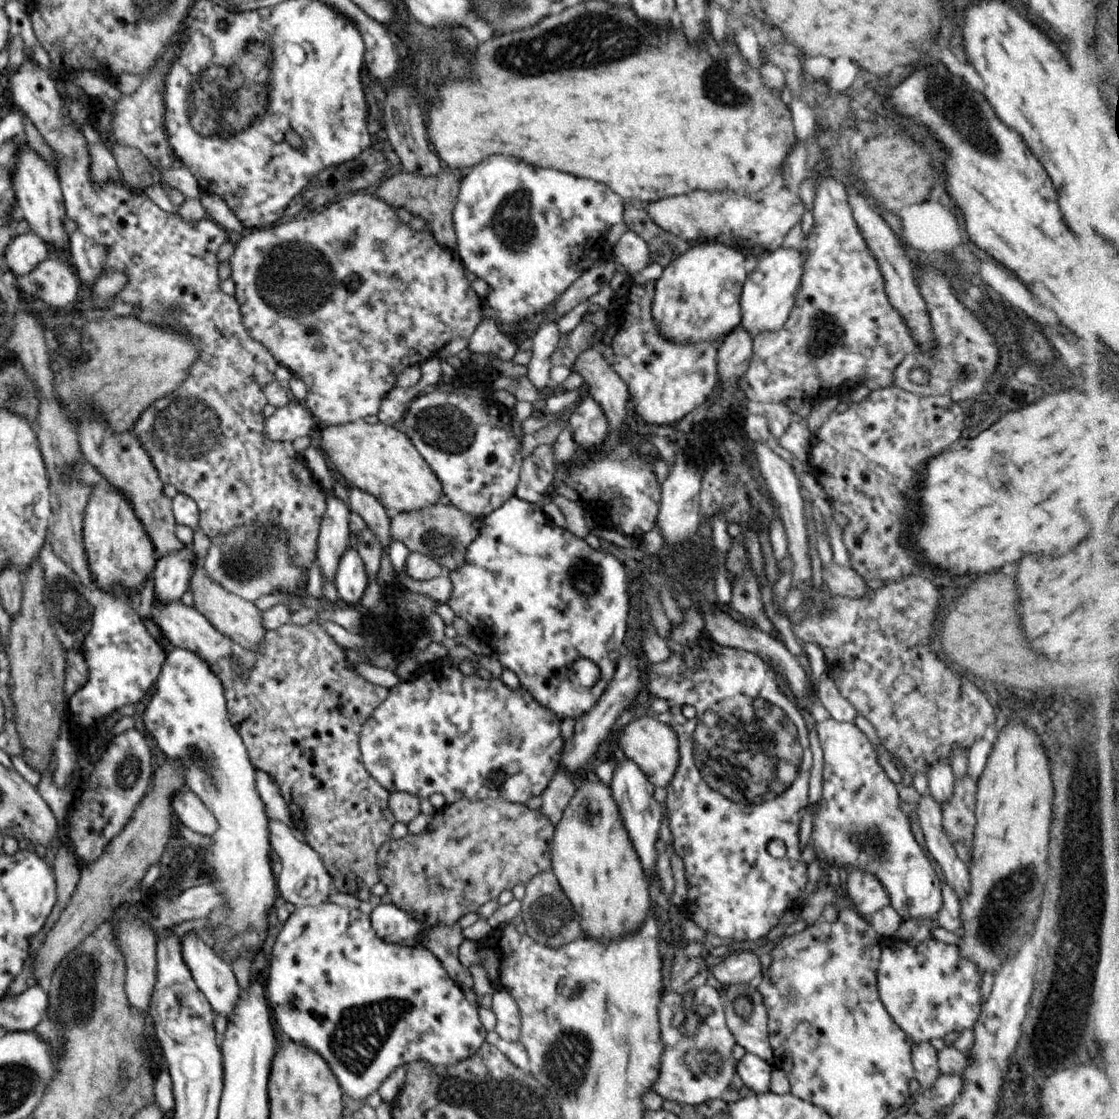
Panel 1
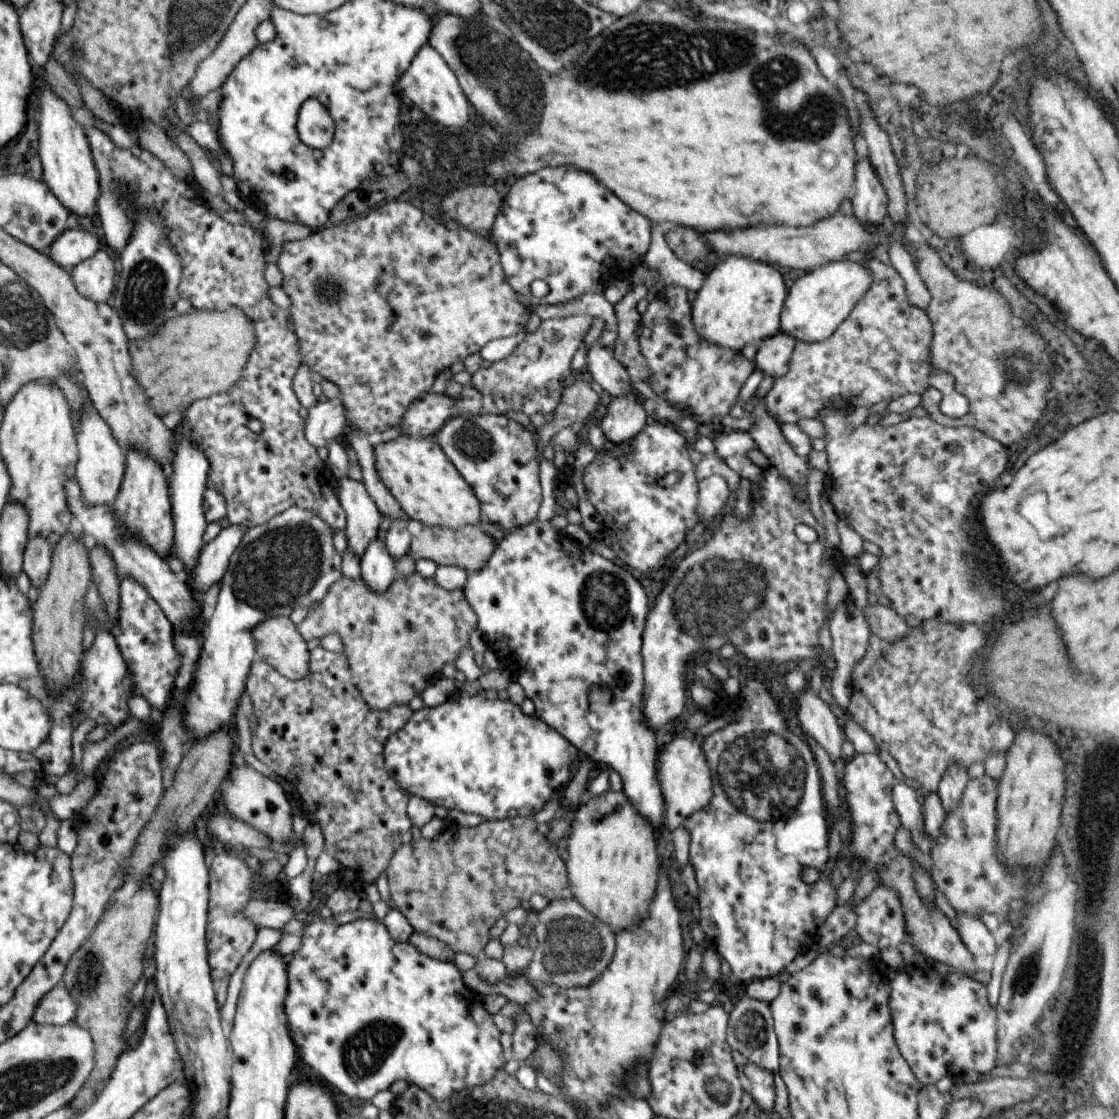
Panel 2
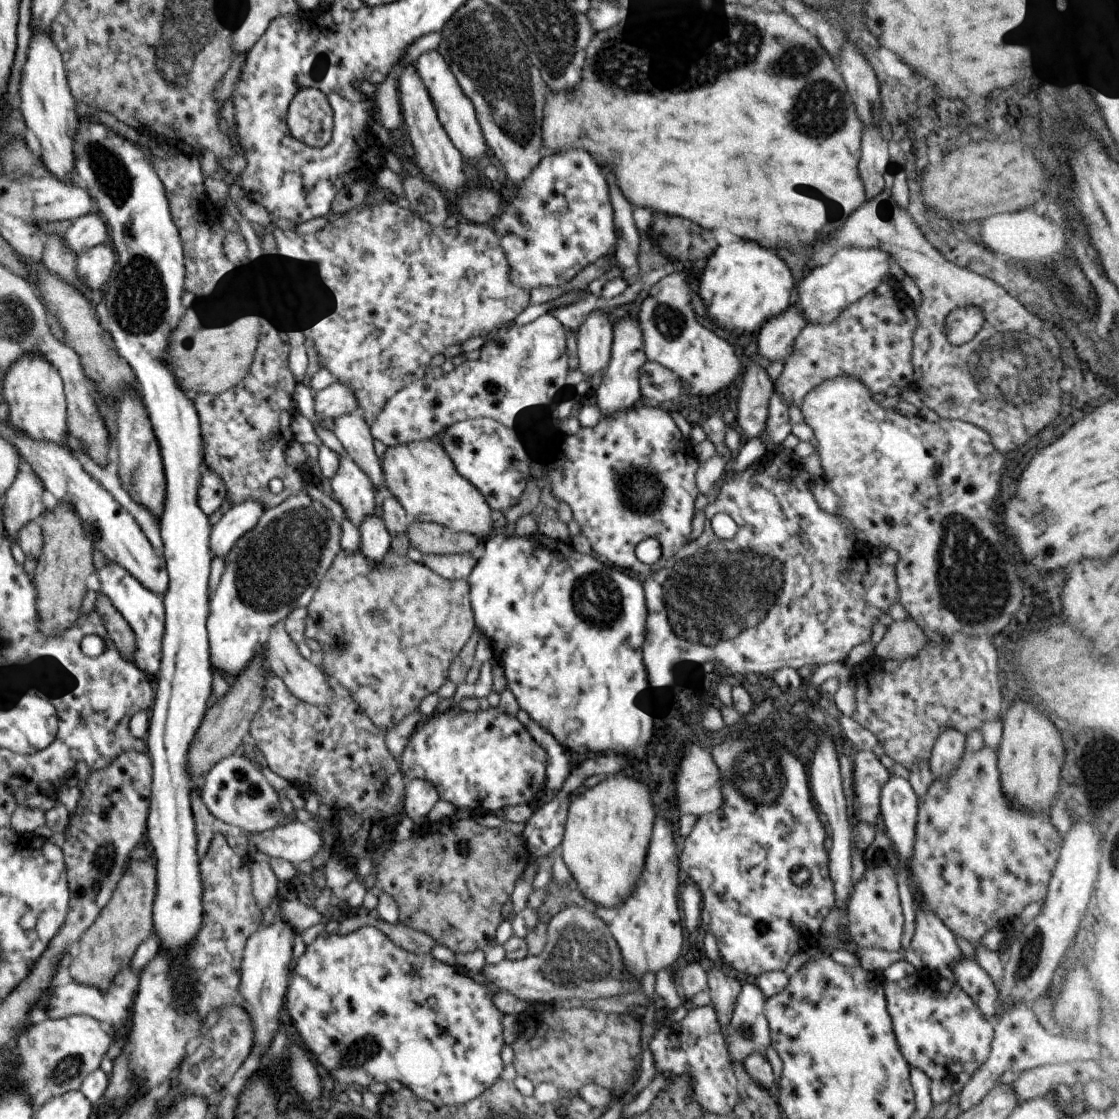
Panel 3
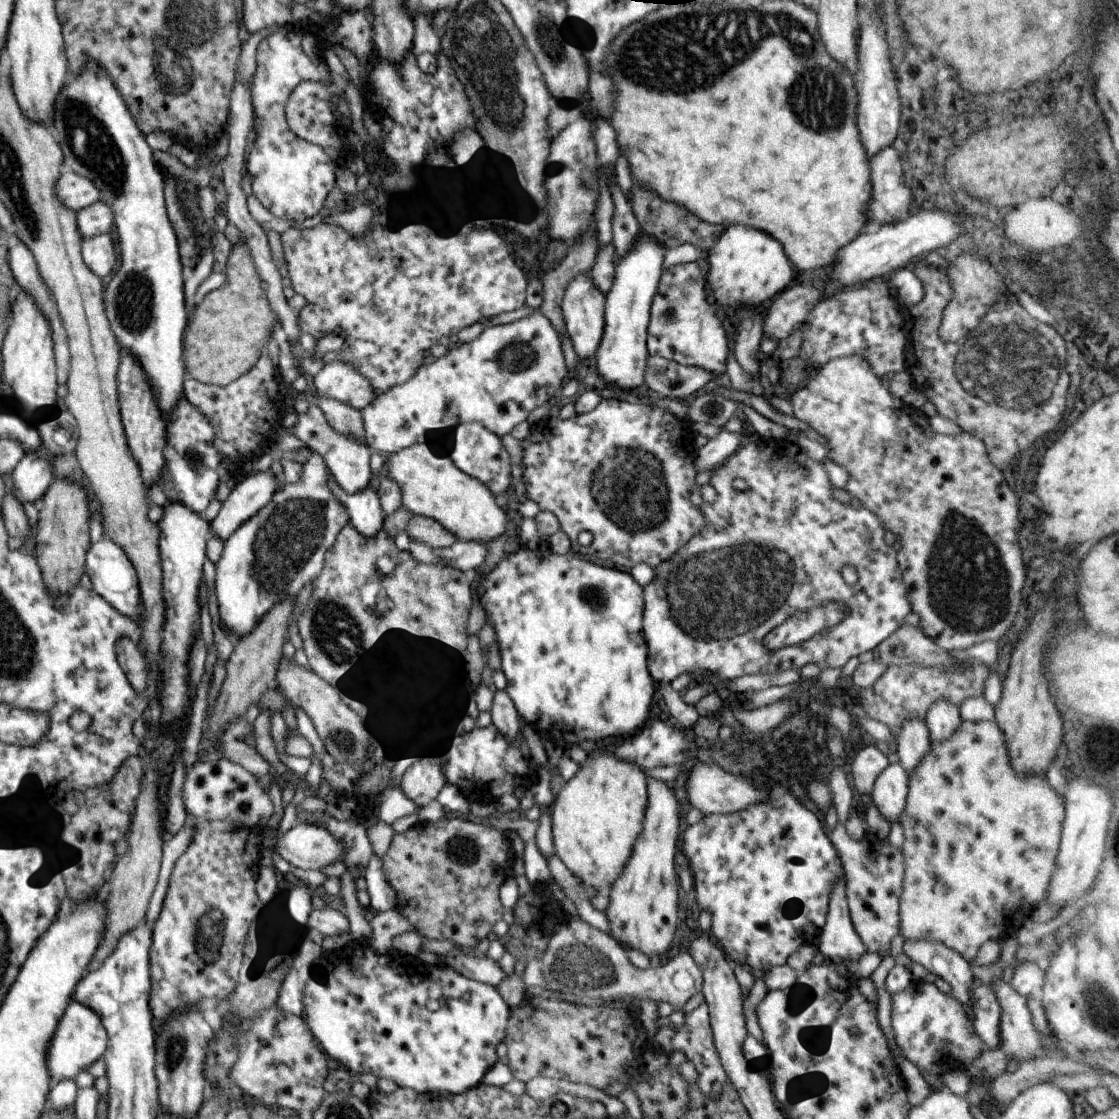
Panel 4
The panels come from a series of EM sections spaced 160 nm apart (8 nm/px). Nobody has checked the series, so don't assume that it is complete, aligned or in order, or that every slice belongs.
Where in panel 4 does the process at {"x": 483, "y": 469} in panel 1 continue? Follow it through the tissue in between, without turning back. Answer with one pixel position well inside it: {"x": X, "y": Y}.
{"x": 478, "y": 452}

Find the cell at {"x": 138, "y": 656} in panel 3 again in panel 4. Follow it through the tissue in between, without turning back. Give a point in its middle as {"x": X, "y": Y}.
{"x": 113, "y": 575}

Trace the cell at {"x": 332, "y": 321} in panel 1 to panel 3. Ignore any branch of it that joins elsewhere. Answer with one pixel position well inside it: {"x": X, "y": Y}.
{"x": 380, "y": 293}

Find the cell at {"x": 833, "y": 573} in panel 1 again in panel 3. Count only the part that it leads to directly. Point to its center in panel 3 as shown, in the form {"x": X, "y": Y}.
{"x": 904, "y": 640}

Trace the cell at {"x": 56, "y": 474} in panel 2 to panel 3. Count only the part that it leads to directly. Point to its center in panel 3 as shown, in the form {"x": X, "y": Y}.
{"x": 34, "y": 389}

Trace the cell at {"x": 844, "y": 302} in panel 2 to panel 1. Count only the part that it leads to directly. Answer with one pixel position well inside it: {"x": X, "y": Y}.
{"x": 769, "y": 295}

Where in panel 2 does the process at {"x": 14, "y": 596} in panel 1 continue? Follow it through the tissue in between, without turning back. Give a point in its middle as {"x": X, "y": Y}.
{"x": 37, "y": 557}

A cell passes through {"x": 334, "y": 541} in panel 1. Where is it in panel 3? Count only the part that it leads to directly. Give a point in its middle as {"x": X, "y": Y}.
{"x": 355, "y": 491}

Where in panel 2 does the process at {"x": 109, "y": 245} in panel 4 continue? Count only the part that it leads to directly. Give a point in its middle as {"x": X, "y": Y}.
{"x": 94, "y": 278}

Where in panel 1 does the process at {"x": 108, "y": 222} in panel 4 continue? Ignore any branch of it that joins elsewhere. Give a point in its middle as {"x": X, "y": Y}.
{"x": 25, "y": 252}

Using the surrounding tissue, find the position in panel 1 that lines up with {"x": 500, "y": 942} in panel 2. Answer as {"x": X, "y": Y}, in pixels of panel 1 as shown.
{"x": 484, "y": 924}

